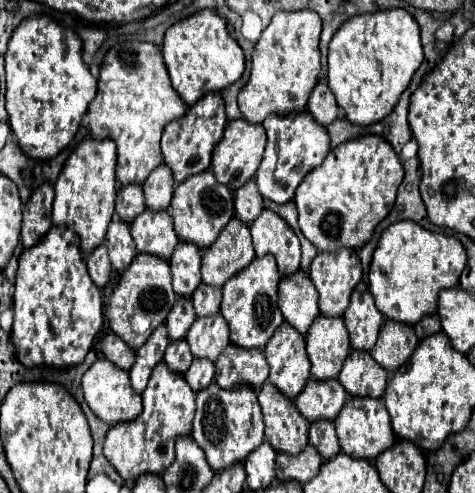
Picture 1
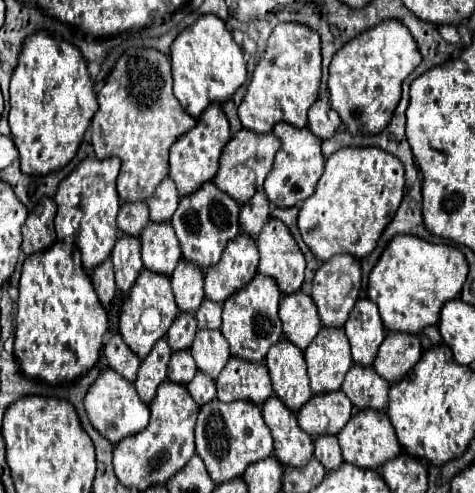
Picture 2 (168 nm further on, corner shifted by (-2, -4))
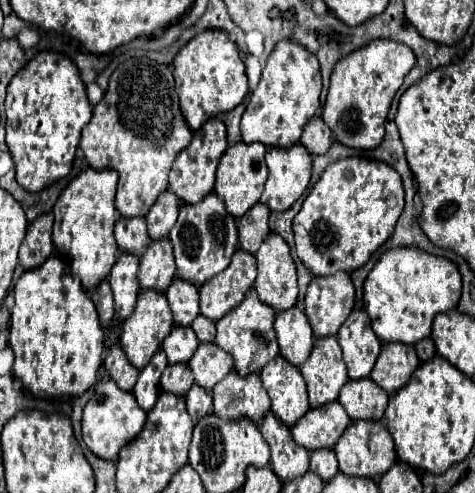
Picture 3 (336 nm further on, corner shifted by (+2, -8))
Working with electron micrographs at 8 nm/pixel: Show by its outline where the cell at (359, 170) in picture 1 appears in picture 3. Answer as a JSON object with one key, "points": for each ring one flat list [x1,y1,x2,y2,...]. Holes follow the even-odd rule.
{"points":[[342,158,332,162,320,176,320,180,312,186,308,198,302,204,302,210,296,214,292,222,296,254,304,262,304,266,316,276,330,276,334,272,346,270,352,272,364,266,370,256,392,236,398,216,404,208,404,188,398,172,384,162,368,160,368,158]]}

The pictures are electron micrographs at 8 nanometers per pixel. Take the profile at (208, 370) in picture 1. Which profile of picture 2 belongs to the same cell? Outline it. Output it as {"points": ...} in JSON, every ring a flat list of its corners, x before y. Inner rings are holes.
{"points":[[196,372,196,376,192,378,192,382,186,388,198,406,204,406,206,402,210,402,216,396,216,382,204,372]]}

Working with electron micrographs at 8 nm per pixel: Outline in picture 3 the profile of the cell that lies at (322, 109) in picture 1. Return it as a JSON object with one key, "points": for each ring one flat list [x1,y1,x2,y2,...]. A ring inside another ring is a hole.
{"points":[[314,116,306,126,304,126,304,134,300,138,300,142,304,144,304,148,312,154,324,154,328,152,330,144,332,144,332,132,330,128,324,124,324,120,320,116]]}

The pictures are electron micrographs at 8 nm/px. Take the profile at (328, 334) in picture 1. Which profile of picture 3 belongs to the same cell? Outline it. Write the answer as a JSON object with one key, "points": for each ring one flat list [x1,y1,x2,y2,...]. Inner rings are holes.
{"points":[[336,336,316,338,314,350,300,366,300,372,308,386,308,400,312,408,334,402,340,388,348,380,346,364,342,360,340,344]]}

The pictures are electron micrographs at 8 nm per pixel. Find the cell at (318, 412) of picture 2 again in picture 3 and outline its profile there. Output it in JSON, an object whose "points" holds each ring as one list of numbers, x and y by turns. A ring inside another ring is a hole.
{"points":[[330,402,320,408,310,408,294,426,292,436,294,440,308,448,334,448,342,432,348,428,350,416,346,414,340,402]]}

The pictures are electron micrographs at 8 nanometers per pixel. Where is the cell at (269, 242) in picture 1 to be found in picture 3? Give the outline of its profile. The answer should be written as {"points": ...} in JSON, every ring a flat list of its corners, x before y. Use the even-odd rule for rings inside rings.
{"points":[[270,232,254,256,258,260,258,276,254,282,258,298,276,310,292,308,298,296,296,266,284,238]]}

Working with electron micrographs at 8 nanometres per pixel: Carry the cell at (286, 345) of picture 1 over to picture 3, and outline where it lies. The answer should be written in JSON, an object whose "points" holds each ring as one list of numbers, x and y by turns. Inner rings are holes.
{"points":[[276,356,276,360,270,360,262,368,260,376,272,400,272,412,286,426,294,426,310,408,306,396,306,382,300,370,282,356]]}

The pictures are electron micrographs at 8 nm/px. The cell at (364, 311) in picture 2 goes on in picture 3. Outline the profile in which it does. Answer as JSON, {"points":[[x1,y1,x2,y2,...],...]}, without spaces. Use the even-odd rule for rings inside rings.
{"points":[[354,310,340,326,338,342,350,378,368,378,380,354,380,340,372,330,366,310]]}

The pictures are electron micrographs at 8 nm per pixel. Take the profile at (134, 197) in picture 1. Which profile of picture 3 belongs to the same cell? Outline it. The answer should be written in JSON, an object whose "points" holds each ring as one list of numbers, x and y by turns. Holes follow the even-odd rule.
{"points":[[144,216,134,218,118,218,114,226,114,236,122,252,132,252,134,256,142,256,144,248,150,244,150,236,146,232]]}

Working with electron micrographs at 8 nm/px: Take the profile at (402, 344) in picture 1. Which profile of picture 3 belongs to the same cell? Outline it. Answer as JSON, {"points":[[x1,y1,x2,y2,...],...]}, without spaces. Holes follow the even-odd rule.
{"points":[[390,342,382,348,370,378,380,388,384,388,388,394,392,394,410,380,412,372,418,368,418,364,420,364,420,360,418,360,412,344]]}

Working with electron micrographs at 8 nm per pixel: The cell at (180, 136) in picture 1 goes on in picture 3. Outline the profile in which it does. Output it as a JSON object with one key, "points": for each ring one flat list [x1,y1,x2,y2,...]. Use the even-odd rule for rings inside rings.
{"points":[[210,118,202,124,200,130,194,132,192,142,178,154,174,160,174,166,170,170,170,190,186,204,198,202,204,198,212,188,214,188,214,176,216,168,220,162,220,156,226,152,228,142,226,142,226,126,218,118]]}

